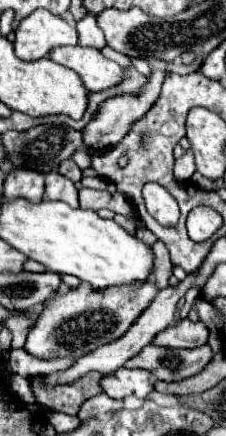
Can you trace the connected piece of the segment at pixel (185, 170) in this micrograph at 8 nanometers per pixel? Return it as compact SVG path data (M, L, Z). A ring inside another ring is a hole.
M187 150L181 158L175 160L175 178L181 182L187 182L191 178L191 166L195 166L193 152Z

